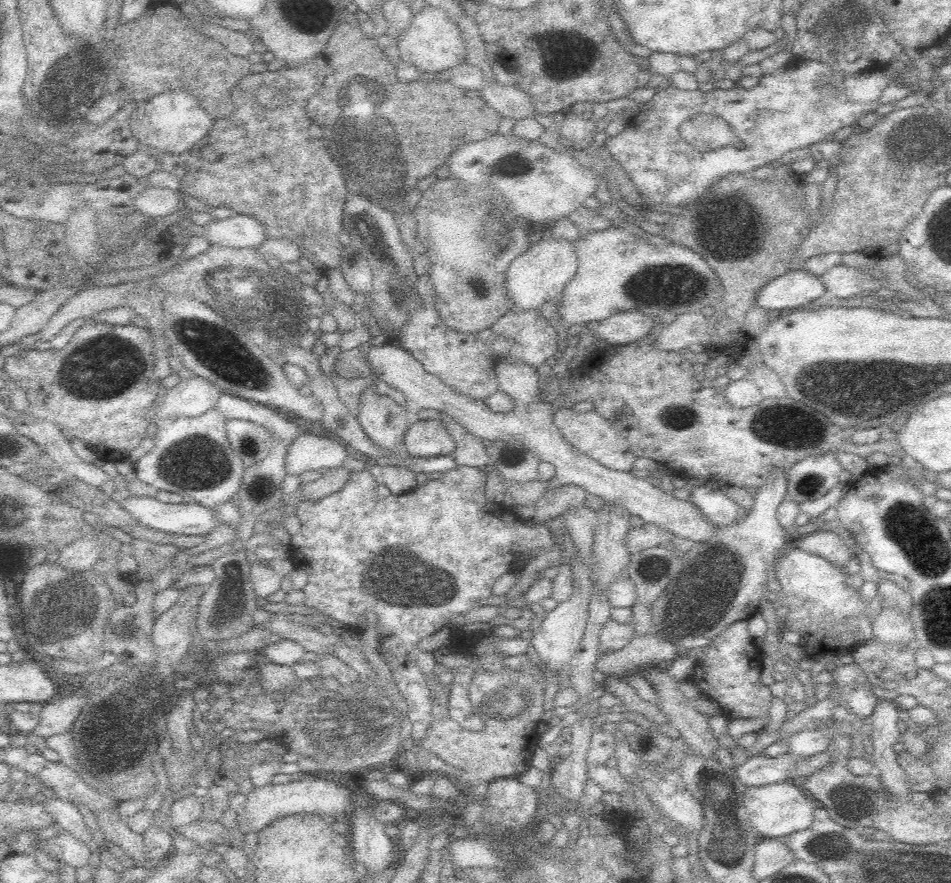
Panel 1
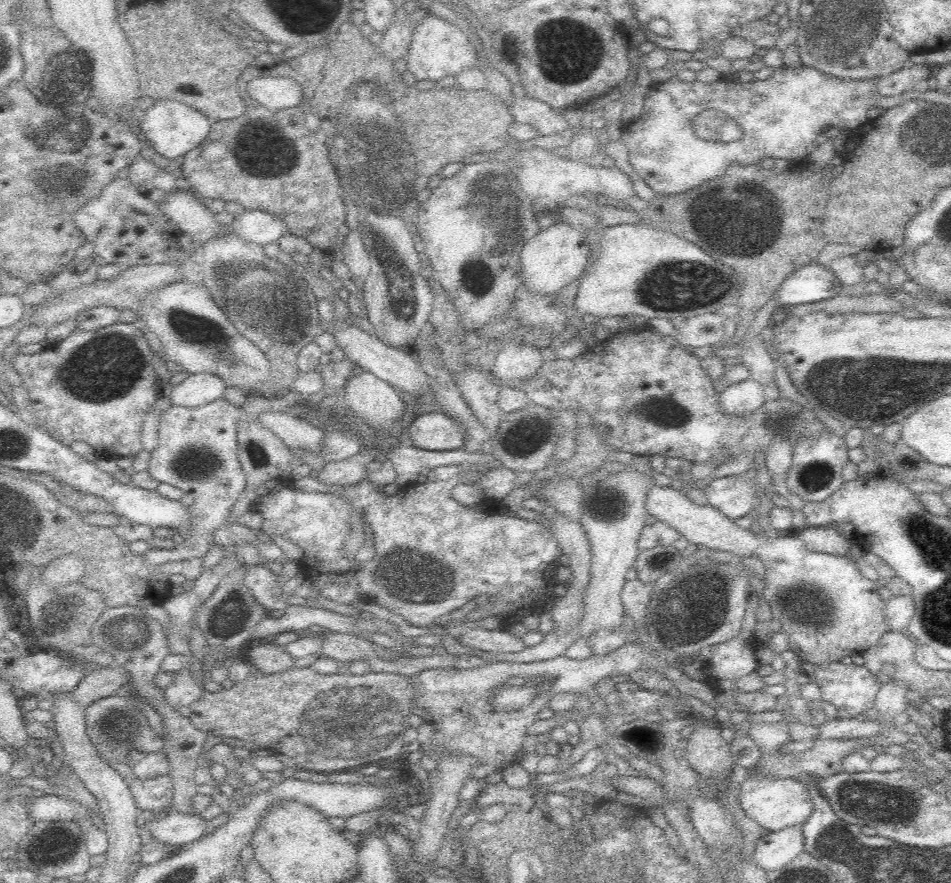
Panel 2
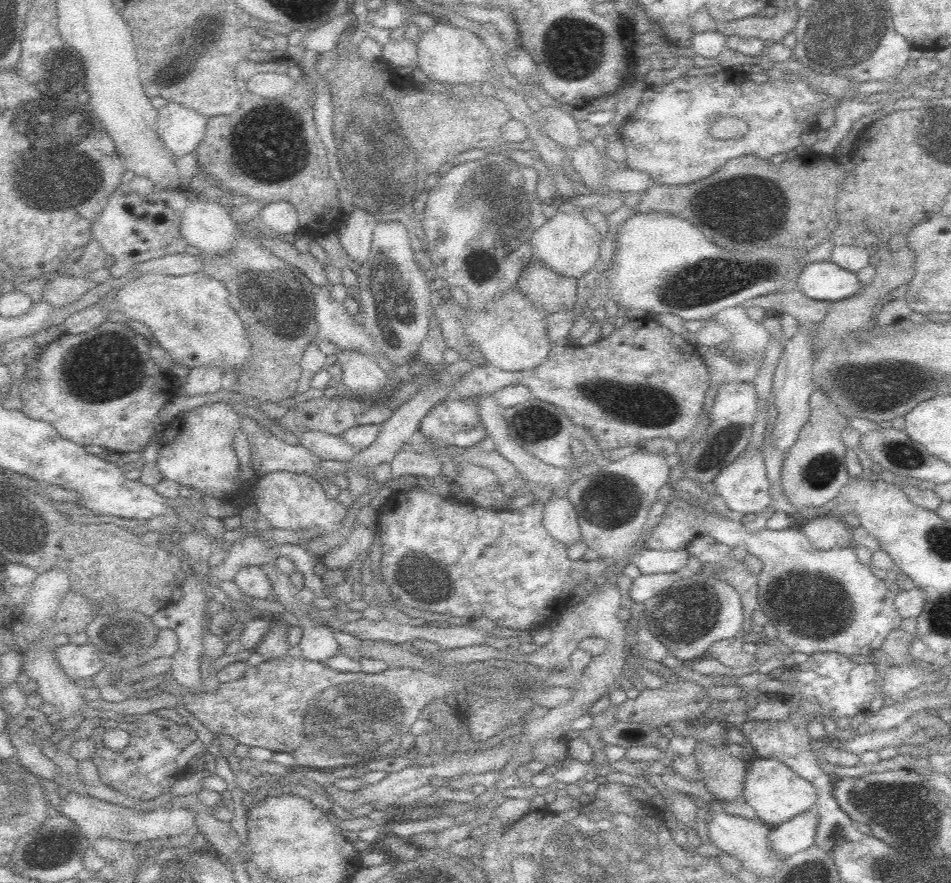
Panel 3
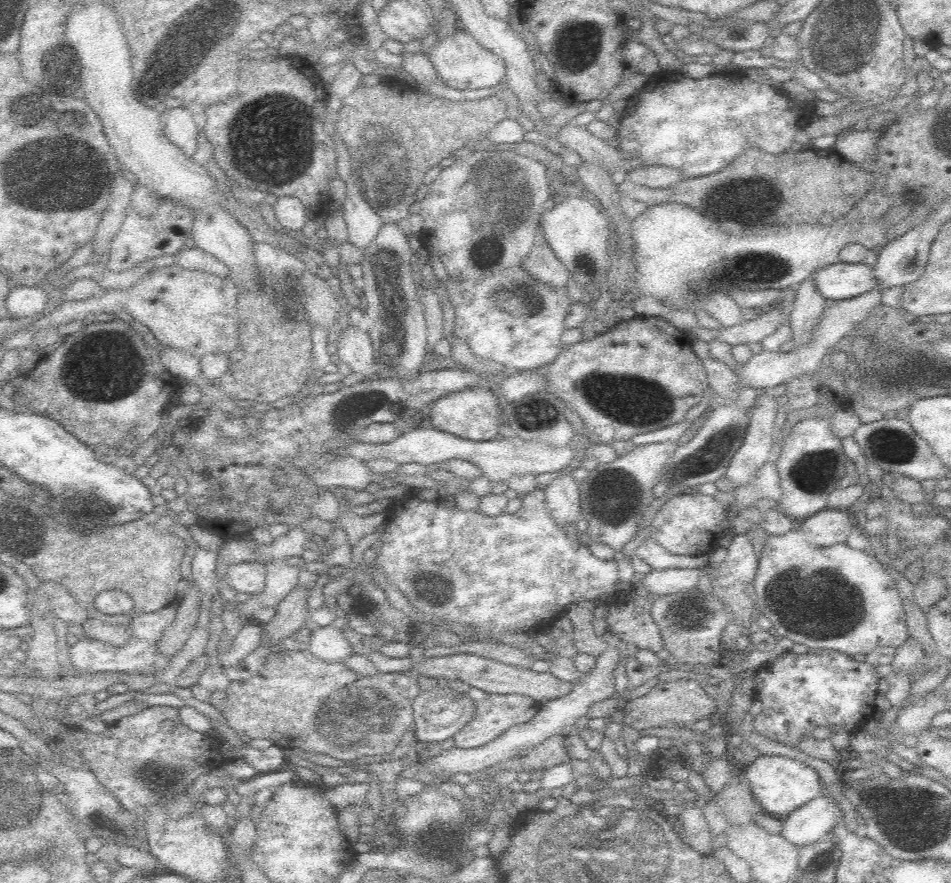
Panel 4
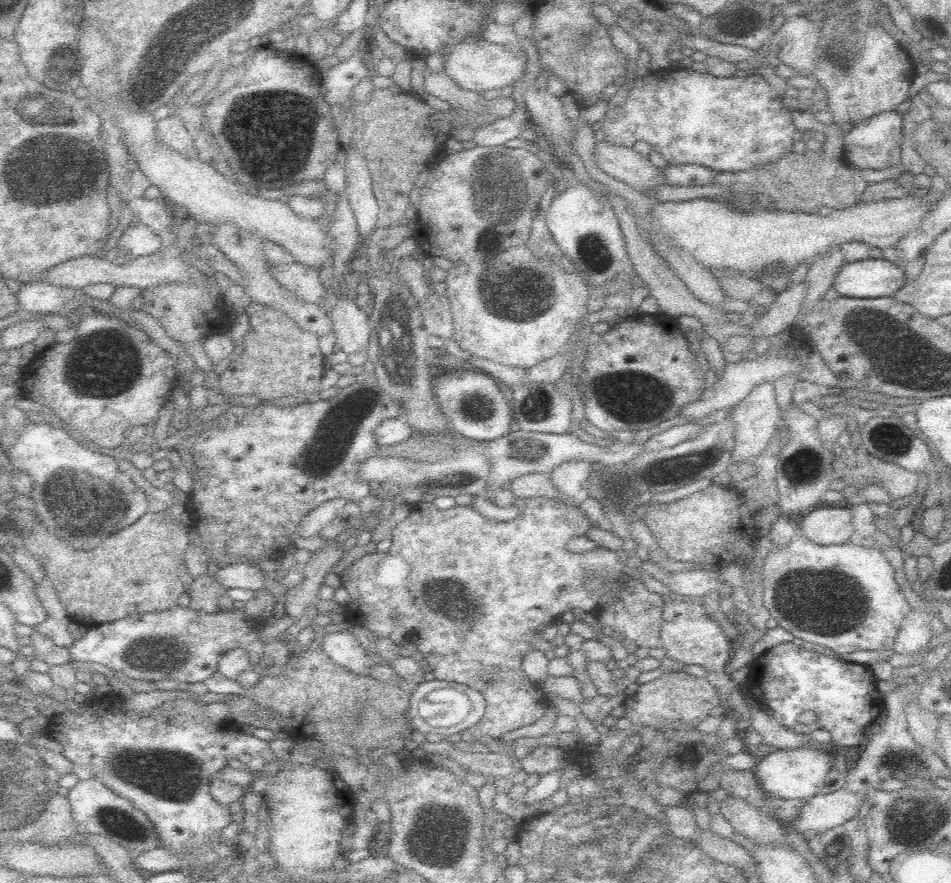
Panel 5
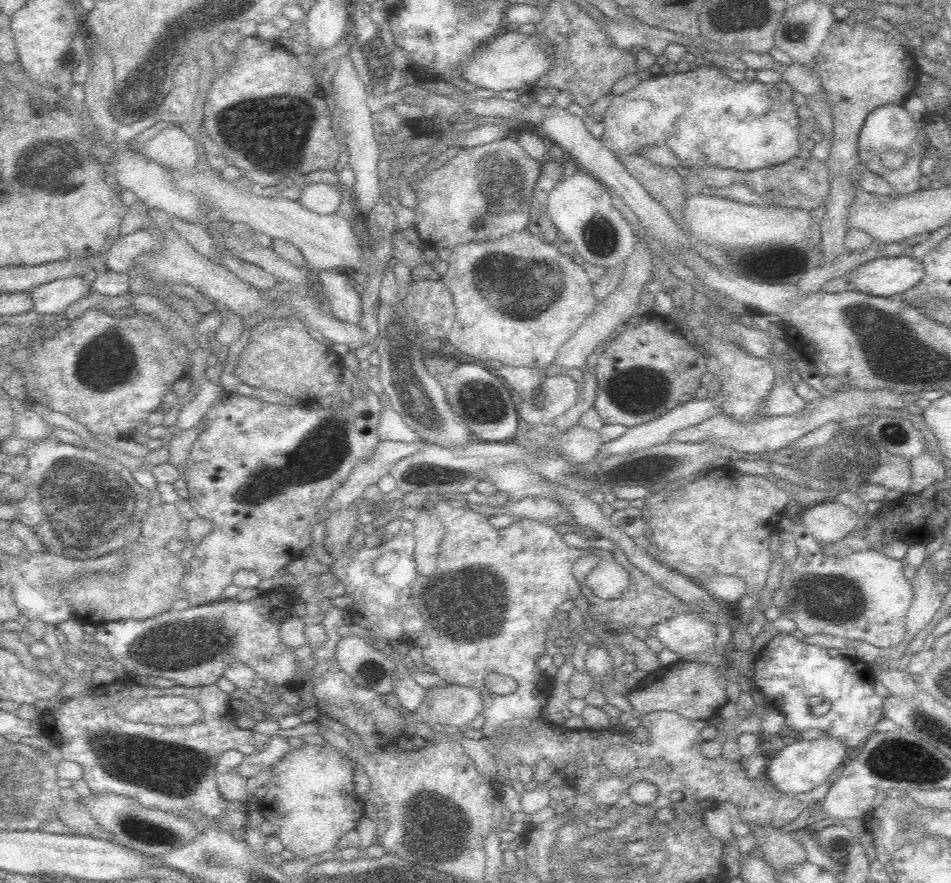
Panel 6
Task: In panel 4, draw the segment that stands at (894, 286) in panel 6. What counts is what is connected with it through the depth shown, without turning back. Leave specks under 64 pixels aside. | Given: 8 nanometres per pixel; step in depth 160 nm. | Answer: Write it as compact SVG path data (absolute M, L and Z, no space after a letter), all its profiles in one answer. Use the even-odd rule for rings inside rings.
M830 263L828 266L822 266L822 270L818 270L812 279L818 292L828 302L856 298L876 286L874 267L860 263Z

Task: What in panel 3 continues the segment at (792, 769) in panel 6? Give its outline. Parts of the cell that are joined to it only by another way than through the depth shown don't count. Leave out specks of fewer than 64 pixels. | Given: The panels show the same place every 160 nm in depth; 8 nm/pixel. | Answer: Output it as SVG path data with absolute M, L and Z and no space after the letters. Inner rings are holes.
M753 757L748 763L748 774L744 782L742 802L747 803L756 813L756 820L770 828L811 810L817 802L817 790L808 780L799 777L786 763L774 758Z

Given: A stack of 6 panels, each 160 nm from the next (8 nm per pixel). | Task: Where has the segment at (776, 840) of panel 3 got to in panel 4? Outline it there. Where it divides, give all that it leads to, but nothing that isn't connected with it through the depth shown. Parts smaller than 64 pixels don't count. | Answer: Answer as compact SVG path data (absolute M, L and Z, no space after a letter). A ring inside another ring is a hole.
M823 794L810 800L806 805L790 812L782 820L781 836L800 848L821 841L838 822L843 820L843 812L834 798Z

